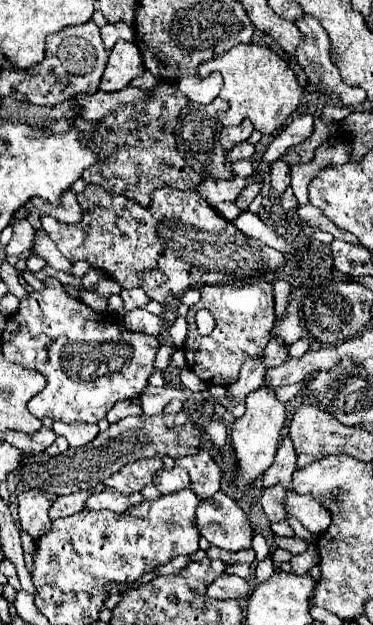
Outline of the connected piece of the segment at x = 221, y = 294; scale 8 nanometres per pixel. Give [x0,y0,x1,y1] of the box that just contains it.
[184,281,276,385]

